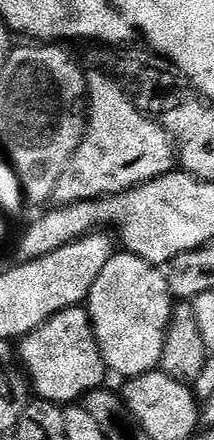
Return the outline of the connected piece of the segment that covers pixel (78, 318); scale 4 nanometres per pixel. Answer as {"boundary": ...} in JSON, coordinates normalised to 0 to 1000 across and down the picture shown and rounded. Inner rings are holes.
{"boundary":[[[364,695],[266,709],[229,727],[206,727],[159,755],[126,757],[93,782],[93,834],[145,866],[150,889],[196,909],[322,923],[495,870],[491,818],[472,811],[435,757],[435,736],[393,698]]]}

